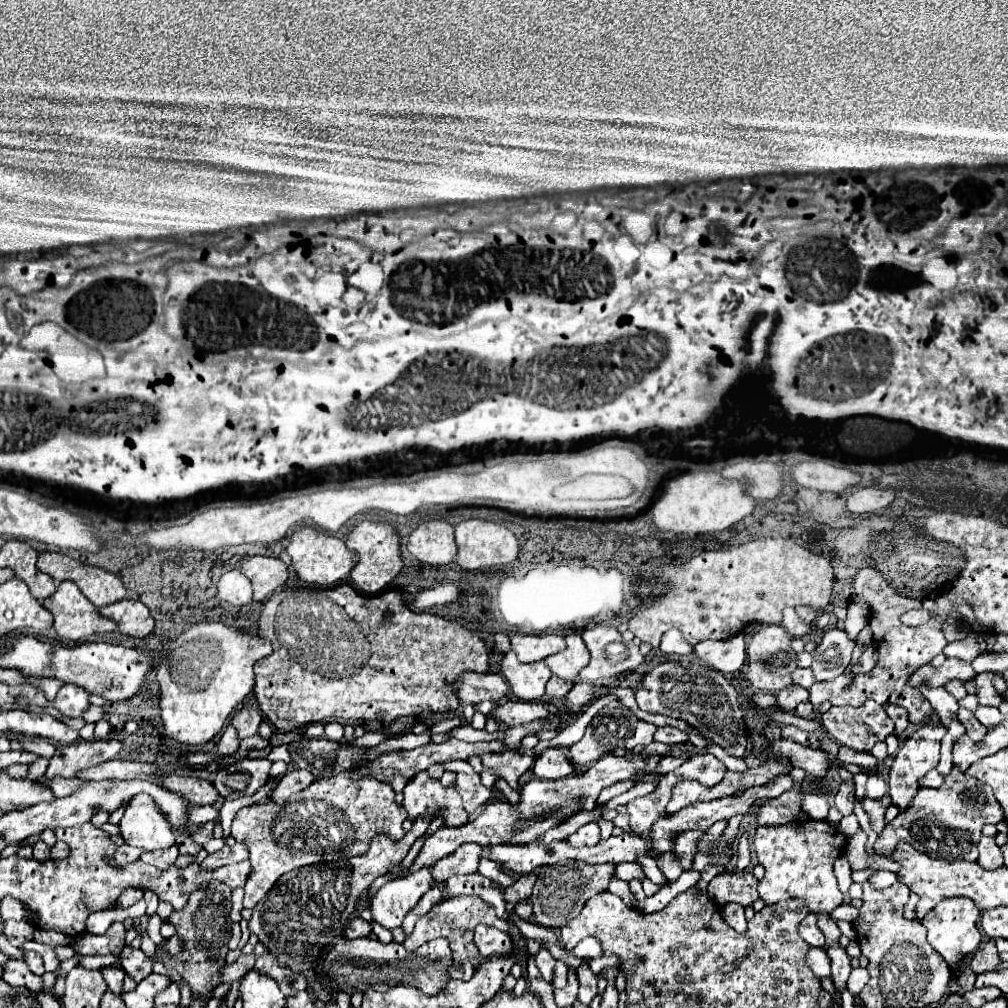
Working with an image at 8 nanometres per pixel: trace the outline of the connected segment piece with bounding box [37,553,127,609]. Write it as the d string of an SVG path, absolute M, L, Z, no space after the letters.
M41 553L37 567L55 581L73 581L97 609L117 603L127 595L127 589L117 575L71 559L69 555Z

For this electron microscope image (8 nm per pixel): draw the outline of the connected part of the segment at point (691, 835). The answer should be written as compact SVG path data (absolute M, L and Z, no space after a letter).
M701 827L687 829L687 831L673 835L671 855L679 861L683 871L693 867L693 857L699 853L699 839L703 839L705 835L707 835L707 831L703 831Z

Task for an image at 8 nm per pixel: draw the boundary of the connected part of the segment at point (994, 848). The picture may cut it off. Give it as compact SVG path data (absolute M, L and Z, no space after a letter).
M983 837L979 841L979 859L977 863L985 869L997 869L1003 865L1001 847L995 843L995 837Z

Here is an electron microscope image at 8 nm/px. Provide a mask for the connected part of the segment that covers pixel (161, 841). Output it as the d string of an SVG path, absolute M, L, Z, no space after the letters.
M137 795L131 799L123 819L119 821L119 827L127 845L141 847L145 851L175 845L175 831L167 815L153 799L149 799L149 795Z

